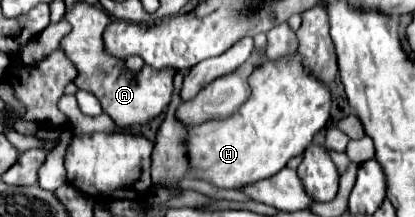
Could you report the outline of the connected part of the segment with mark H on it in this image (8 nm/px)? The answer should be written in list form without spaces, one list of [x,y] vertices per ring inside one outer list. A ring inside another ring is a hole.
[[[299,54],[291,58],[281,58],[277,62],[267,60],[261,68],[257,68],[249,76],[251,96],[249,100],[231,116],[223,120],[209,120],[199,126],[193,126],[185,134],[185,148],[189,166],[195,172],[197,180],[205,180],[217,188],[243,188],[255,184],[259,180],[271,178],[279,170],[287,166],[291,158],[303,154],[303,150],[311,144],[313,136],[325,128],[331,110],[331,92],[325,84],[315,80],[309,70],[303,68]]]

